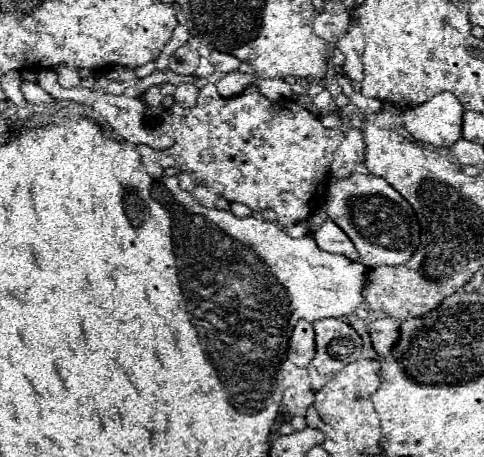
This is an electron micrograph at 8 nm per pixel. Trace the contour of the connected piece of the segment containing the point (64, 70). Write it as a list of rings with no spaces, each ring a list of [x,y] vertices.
[[[64,64],[56,66],[56,74],[58,74],[60,86],[64,86],[64,88],[76,88],[80,84],[78,72],[72,70],[72,68],[68,68],[68,66],[64,66]]]

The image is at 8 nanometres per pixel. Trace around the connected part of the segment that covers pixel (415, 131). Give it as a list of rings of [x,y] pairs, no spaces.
[[[440,92],[424,104],[406,108],[402,124],[414,140],[430,146],[452,146],[460,138],[462,106],[450,92]]]

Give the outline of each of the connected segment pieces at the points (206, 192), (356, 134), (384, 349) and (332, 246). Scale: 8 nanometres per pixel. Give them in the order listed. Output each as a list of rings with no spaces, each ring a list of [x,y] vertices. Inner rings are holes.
[[[198,184],[194,188],[194,196],[204,204],[204,206],[212,206],[212,208],[224,208],[224,210],[230,210],[230,200],[212,192],[208,188],[208,184]]]
[[[350,130],[344,138],[344,142],[340,144],[334,160],[332,160],[332,166],[330,166],[330,172],[334,178],[344,178],[348,176],[354,166],[358,162],[362,162],[362,132],[360,130]]]
[[[390,316],[374,318],[368,324],[368,334],[370,334],[372,348],[380,358],[388,354],[388,348],[396,338],[396,328],[398,328],[398,322],[394,318],[390,318]]]
[[[324,220],[322,226],[318,226],[318,230],[314,232],[314,238],[320,250],[342,254],[352,262],[358,260],[354,244],[348,240],[348,236],[344,236],[344,232],[340,232],[340,228],[336,228],[336,224],[332,224],[332,220]]]

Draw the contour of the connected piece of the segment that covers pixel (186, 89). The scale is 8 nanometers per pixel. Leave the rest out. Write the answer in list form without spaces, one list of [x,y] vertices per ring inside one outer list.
[[[182,82],[176,86],[174,90],[174,98],[176,102],[180,102],[182,106],[194,106],[196,98],[198,98],[198,88],[192,82]]]

